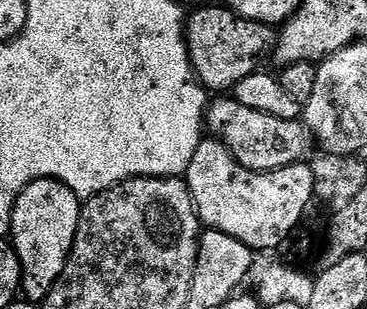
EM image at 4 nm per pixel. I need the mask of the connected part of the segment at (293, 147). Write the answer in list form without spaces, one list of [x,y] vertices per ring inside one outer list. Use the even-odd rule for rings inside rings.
[[[219,95],[205,110],[205,125],[216,138],[245,167],[254,173],[272,173],[290,165],[314,162],[317,142],[313,131],[302,119],[277,119],[277,115],[265,115],[265,111],[252,111],[237,103],[234,96]]]

